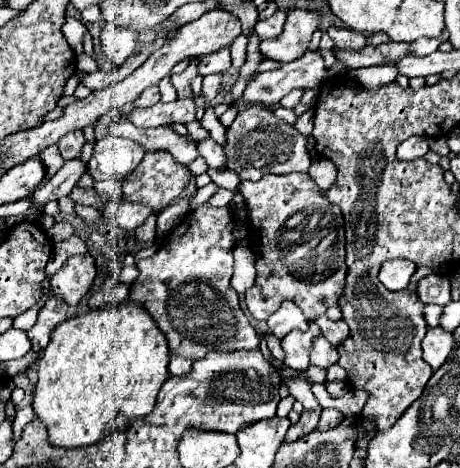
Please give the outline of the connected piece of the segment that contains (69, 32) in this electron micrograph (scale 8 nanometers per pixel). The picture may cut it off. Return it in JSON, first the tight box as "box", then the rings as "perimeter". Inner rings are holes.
{"box":[62,17,88,55],"perimeter":[[[66,17],[62,32],[64,37],[66,37],[66,41],[70,43],[70,47],[74,49],[74,53],[80,55],[80,53],[82,53],[82,39],[84,39],[84,35],[88,33],[86,25],[81,21],[72,19],[72,17]]]}

